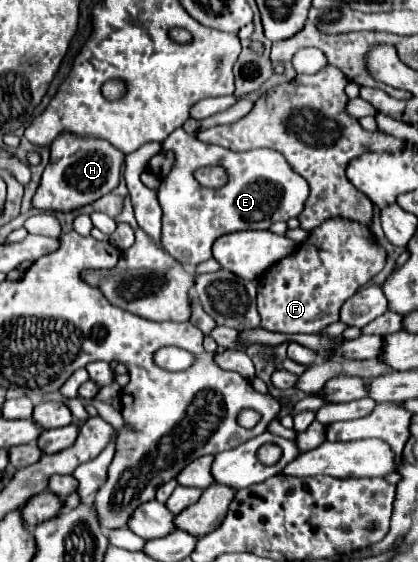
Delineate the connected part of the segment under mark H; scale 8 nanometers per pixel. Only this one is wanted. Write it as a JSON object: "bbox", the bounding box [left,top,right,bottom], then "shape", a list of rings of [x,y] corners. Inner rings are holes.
{"bbox":[32,132,124,212],"shape":[[[62,132],[50,146],[50,162],[42,174],[40,186],[32,198],[32,208],[42,212],[72,212],[110,194],[120,184],[124,154],[106,140],[92,140]]]}

